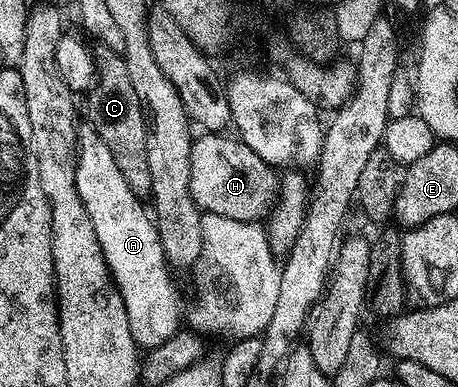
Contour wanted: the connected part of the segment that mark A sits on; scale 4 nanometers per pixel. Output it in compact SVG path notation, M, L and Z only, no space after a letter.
M98 133L90 134L86 138L86 146L90 146L90 158L82 162L82 170L74 168L74 182L78 189L80 200L92 220L92 228L96 232L96 240L100 240L102 255L106 261L106 267L110 269L110 276L118 294L124 300L124 308L128 312L128 328L132 328L132 336L139 347L153 348L164 344L180 328L178 322L182 318L182 306L178 303L178 290L174 287L175 275L172 267L166 261L166 253L160 244L160 236L155 219L151 211L142 207L139 195L124 180L124 172L116 164L112 152L108 152L108 144L98 138Z

